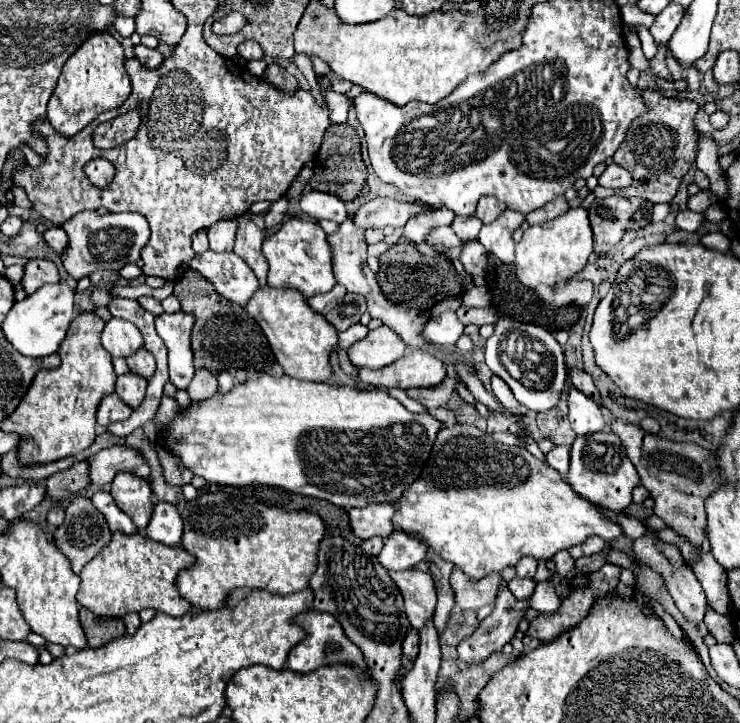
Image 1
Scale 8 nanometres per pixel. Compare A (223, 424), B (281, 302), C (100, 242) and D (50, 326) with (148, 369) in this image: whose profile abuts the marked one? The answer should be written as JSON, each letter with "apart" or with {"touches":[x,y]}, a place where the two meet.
{"A":"apart","B":"apart","C":"apart","D":"apart"}

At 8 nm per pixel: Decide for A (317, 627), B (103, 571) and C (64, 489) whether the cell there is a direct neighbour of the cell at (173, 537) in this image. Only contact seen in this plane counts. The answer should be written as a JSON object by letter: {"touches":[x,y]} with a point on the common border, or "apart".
{"A":"apart","B":{"touches":[160,542]},"C":"apart"}

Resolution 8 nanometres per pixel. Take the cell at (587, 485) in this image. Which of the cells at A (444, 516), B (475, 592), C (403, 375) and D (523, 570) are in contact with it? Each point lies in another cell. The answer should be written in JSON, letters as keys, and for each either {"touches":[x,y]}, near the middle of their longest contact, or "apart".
{"A":{"touches":[583,495]},"B":"apart","C":"apart","D":"apart"}

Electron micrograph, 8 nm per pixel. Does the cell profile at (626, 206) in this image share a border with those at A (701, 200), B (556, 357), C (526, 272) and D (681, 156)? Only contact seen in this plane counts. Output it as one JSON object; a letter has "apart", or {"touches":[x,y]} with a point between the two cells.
{"A":"apart","B":"apart","C":{"touches":[591,231]},"D":{"touches":[639,197]}}

